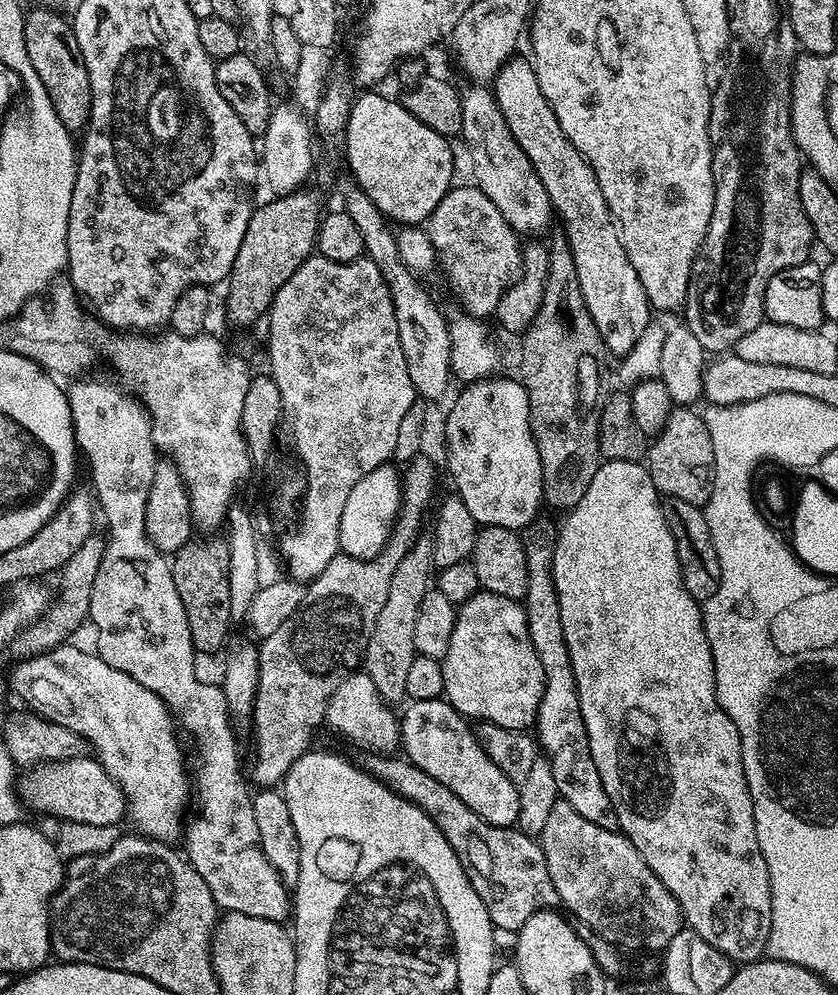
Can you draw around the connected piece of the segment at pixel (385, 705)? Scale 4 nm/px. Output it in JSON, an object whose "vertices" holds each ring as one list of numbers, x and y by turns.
{"vertices":[[357,670,351,676,347,676,334,690,334,694,328,703,326,713,327,727,332,727,341,732,352,743,360,748,368,748,372,754,392,754,401,747,400,722,397,713,392,713,393,705,380,696,365,671]]}

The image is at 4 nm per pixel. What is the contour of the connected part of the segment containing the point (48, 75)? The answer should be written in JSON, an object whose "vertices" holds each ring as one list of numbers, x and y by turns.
{"vertices":[[33,6,27,9,24,18,26,54,30,54,30,66,34,66,38,78,42,78,62,126,66,126,68,132,80,134,88,127,90,118,90,74,86,70,86,58,82,58,82,46,78,46,78,38,74,38,69,17,58,13,56,8]]}

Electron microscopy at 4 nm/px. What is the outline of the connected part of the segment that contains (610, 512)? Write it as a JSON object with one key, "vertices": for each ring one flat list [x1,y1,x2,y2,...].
{"vertices":[[604,460,597,468,582,502,568,509,563,517,564,525,559,525,552,559,554,590,558,594,558,611,562,614,562,634,566,634,566,650,570,654,570,666,574,672,576,693,582,710,582,722,590,742,590,754,606,794,610,794,612,809,620,823,619,831,628,837,629,842,642,854,646,866,662,878,666,890,674,894,684,912,687,927,693,928,710,946,714,946,723,956,733,962,751,962,765,955,772,921,772,891,766,858,758,846,758,834,754,830,754,806,742,766,742,742,738,726,722,710,716,697,716,679,712,647,704,633,704,618,701,605,686,590,680,573,678,550,674,546,674,534,666,526,662,514,662,497,650,478,647,467,634,461]]}

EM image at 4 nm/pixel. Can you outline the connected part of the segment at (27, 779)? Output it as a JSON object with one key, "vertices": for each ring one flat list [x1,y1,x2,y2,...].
{"vertices":[[89,755,75,756,74,758,70,758,69,760,55,760,54,762,50,762,49,764,37,764,35,766,29,767,27,769,29,772,22,771,19,773,18,779,15,781,15,789,18,793,19,799,23,801,25,805,30,809,33,808,36,812,45,812,48,816,57,816,60,822,72,821,74,823,89,823,92,826,104,826,110,827,112,825,119,825,121,823,120,819,125,819,127,810,128,810,128,800,124,797,124,792,118,786,118,782,114,780,110,776,110,774,106,774,106,770,101,766,99,760,95,758,91,758]]}

